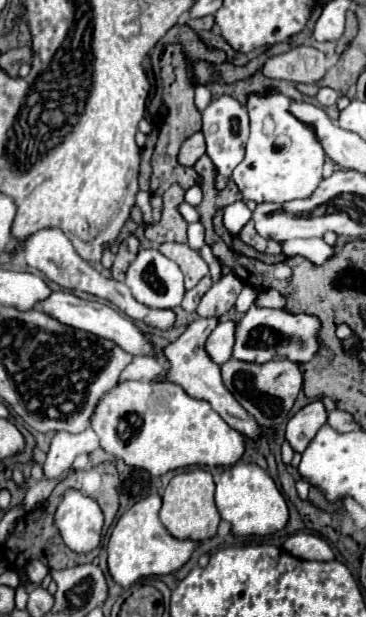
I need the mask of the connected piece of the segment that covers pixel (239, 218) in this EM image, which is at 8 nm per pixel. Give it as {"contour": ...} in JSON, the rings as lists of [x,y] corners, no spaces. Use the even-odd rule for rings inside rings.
{"contour":[[[237,200],[225,208],[223,222],[225,222],[225,228],[229,230],[231,236],[239,236],[239,232],[243,230],[243,226],[249,220],[251,220],[251,210],[247,208],[245,200]]]}

